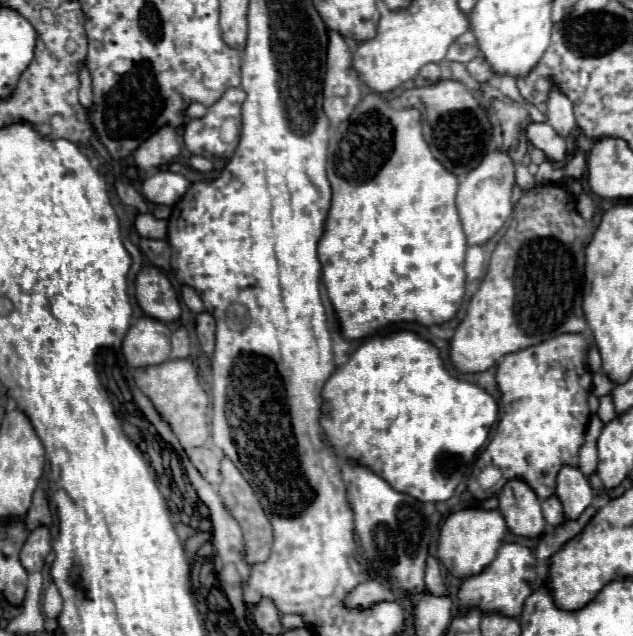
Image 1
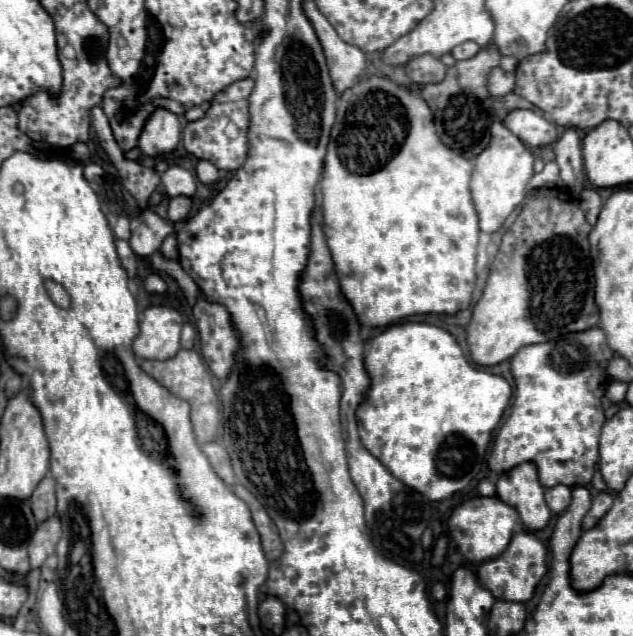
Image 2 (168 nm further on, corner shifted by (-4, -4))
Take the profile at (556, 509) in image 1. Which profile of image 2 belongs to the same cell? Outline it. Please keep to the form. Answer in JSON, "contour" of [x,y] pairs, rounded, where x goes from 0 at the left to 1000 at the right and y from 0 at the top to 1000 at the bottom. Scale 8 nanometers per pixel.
{"contour":[[[875,763],[875,766],[863,766],[859,769],[863,778],[863,791],[869,797],[872,807],[888,807],[904,785],[904,766],[894,763]]]}

